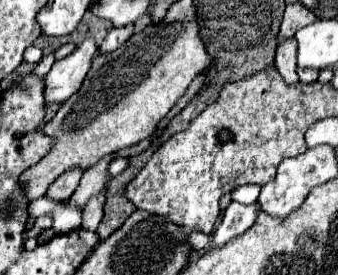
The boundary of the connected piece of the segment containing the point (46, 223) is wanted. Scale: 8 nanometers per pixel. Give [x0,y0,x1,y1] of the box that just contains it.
[24,217,52,239]

